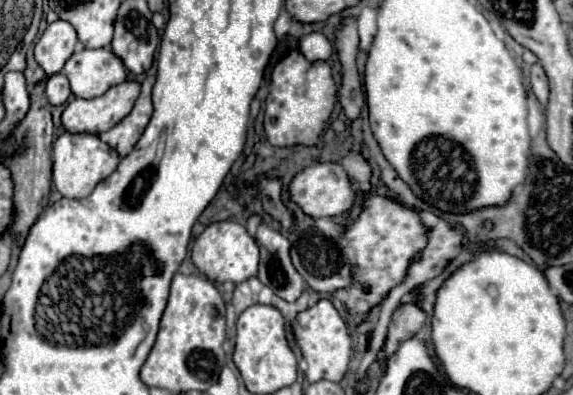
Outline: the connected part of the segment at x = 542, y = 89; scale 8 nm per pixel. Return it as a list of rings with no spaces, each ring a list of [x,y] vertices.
[[[533,64],[531,66],[531,88],[533,88],[533,94],[537,96],[537,100],[541,102],[541,106],[547,106],[547,100],[549,100],[549,84],[547,84],[547,76],[541,68],[541,64]]]

